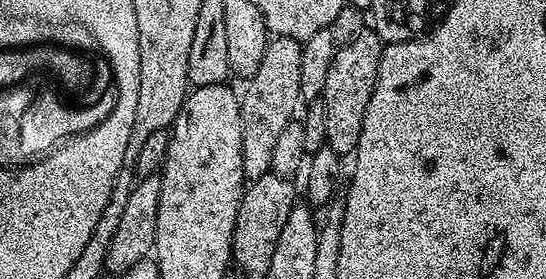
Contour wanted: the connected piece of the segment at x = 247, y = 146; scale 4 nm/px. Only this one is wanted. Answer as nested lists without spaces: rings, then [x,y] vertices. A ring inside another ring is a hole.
[[[275,36],[266,45],[264,59],[256,75],[248,78],[250,85],[240,97],[242,107],[242,138],[240,159],[242,176],[247,182],[260,179],[272,170],[272,154],[284,127],[295,120],[294,108],[300,105],[300,55],[302,42],[291,37]]]

